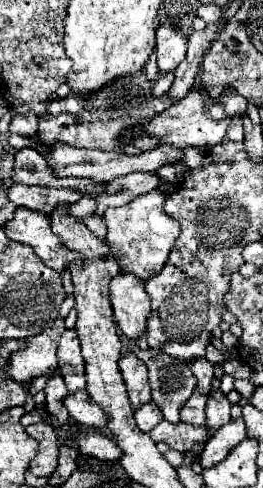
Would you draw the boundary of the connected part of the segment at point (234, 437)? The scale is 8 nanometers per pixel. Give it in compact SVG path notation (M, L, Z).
M233 405L231 409L231 423L223 425L207 443L205 443L205 449L199 457L199 463L203 469L209 469L213 465L217 465L219 461L223 461L229 451L239 445L243 439L247 437L247 431L245 431L245 423L243 423L243 417L241 417L241 407L239 405Z

